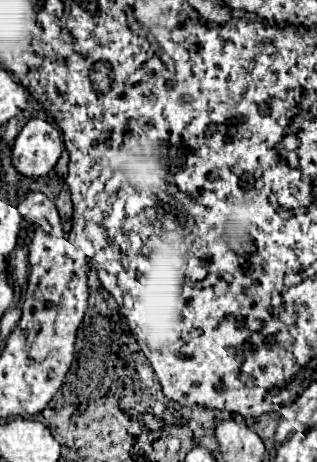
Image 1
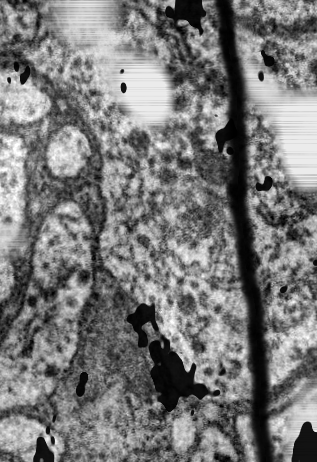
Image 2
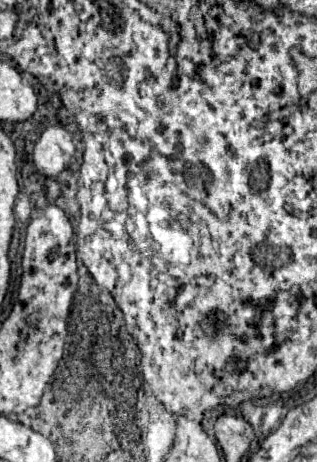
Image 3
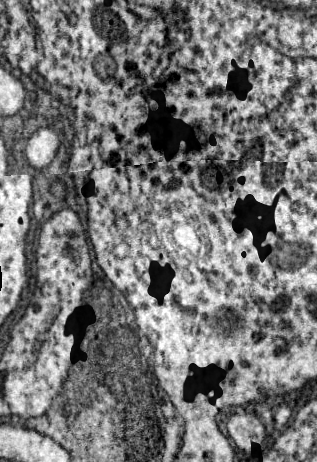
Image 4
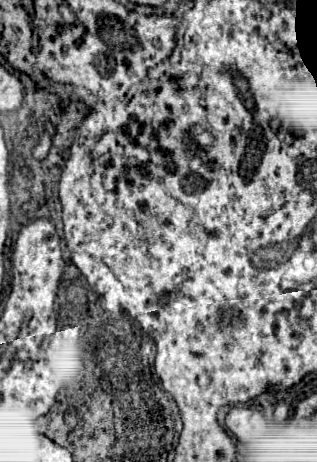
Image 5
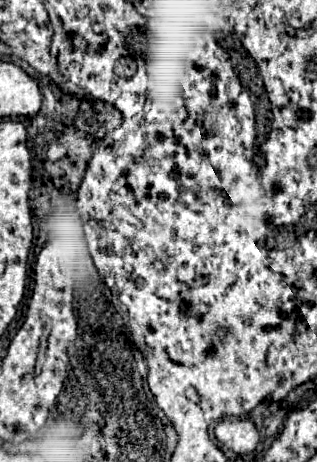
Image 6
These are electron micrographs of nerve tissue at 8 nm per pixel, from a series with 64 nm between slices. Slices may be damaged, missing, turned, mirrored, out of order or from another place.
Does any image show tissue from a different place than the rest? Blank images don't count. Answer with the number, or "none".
none

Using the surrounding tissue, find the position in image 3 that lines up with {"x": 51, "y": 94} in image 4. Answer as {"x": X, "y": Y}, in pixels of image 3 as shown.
{"x": 63, "y": 94}

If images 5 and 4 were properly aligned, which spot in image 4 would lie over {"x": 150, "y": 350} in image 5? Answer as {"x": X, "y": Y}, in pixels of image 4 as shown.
{"x": 149, "y": 353}

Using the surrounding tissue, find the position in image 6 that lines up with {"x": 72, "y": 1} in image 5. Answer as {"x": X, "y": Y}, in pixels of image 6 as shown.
{"x": 92, "y": 10}

